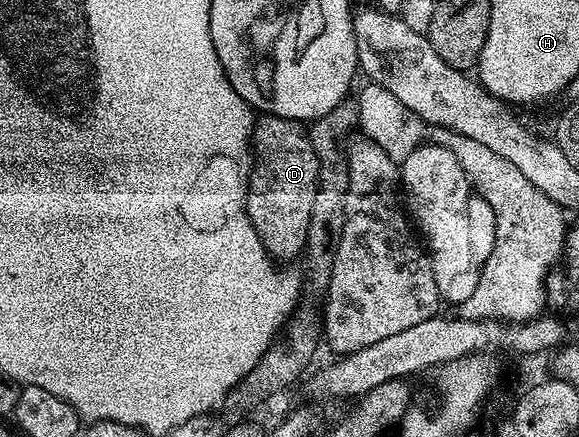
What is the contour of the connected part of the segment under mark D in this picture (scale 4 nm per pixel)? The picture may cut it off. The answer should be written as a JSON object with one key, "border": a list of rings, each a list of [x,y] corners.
{"border":[[[270,115],[260,116],[253,125],[253,160],[251,177],[247,180],[247,214],[270,257],[295,257],[304,252],[309,219],[313,215],[313,198],[316,195],[317,155],[311,146],[308,130],[298,121]]]}

